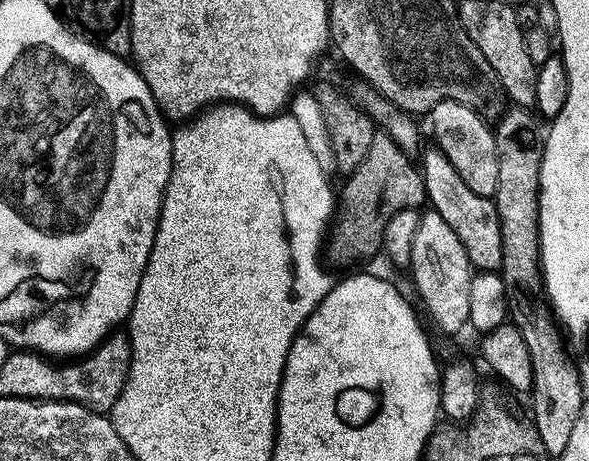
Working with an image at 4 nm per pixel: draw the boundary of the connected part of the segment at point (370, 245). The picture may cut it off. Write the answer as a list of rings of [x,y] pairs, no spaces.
[[[388,133],[376,136],[359,170],[348,176],[349,185],[345,191],[345,212],[340,212],[341,239],[346,243],[349,255],[373,255],[382,250],[384,233],[388,223],[399,212],[409,208],[426,206],[424,174],[413,164],[414,160]]]

